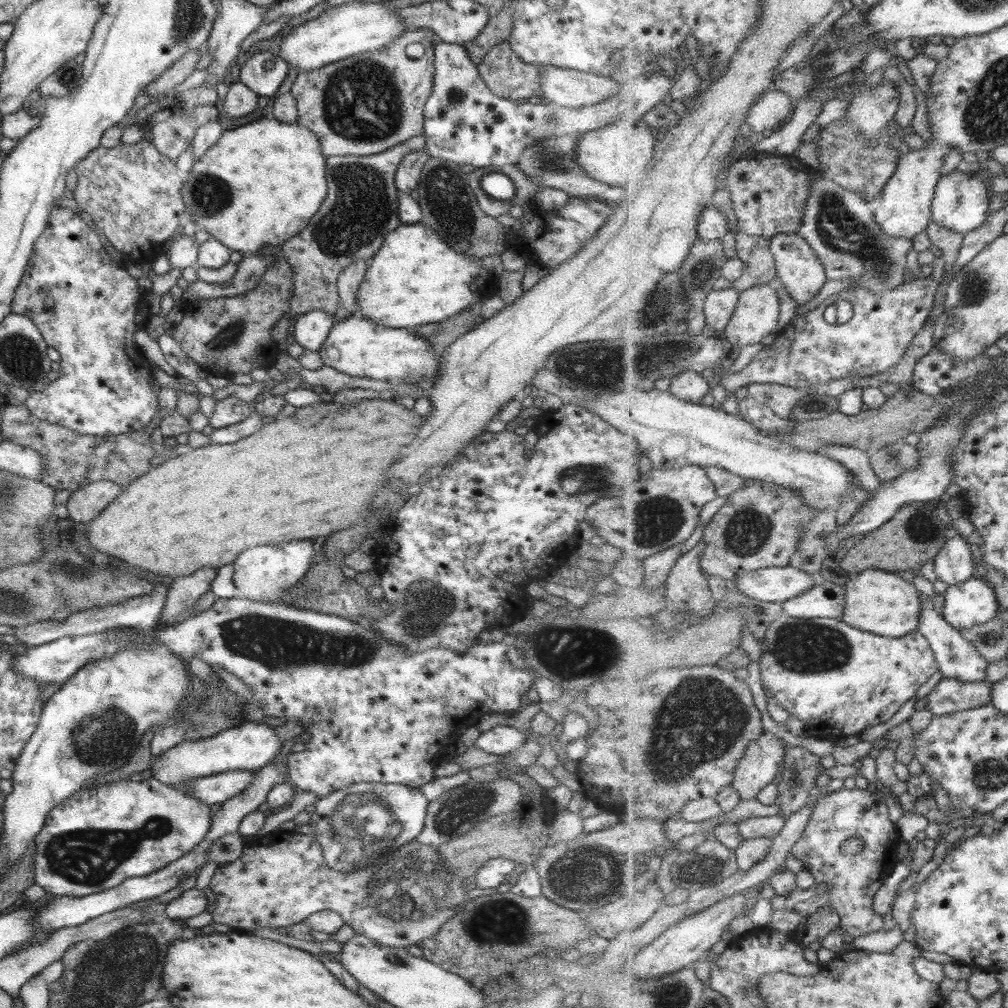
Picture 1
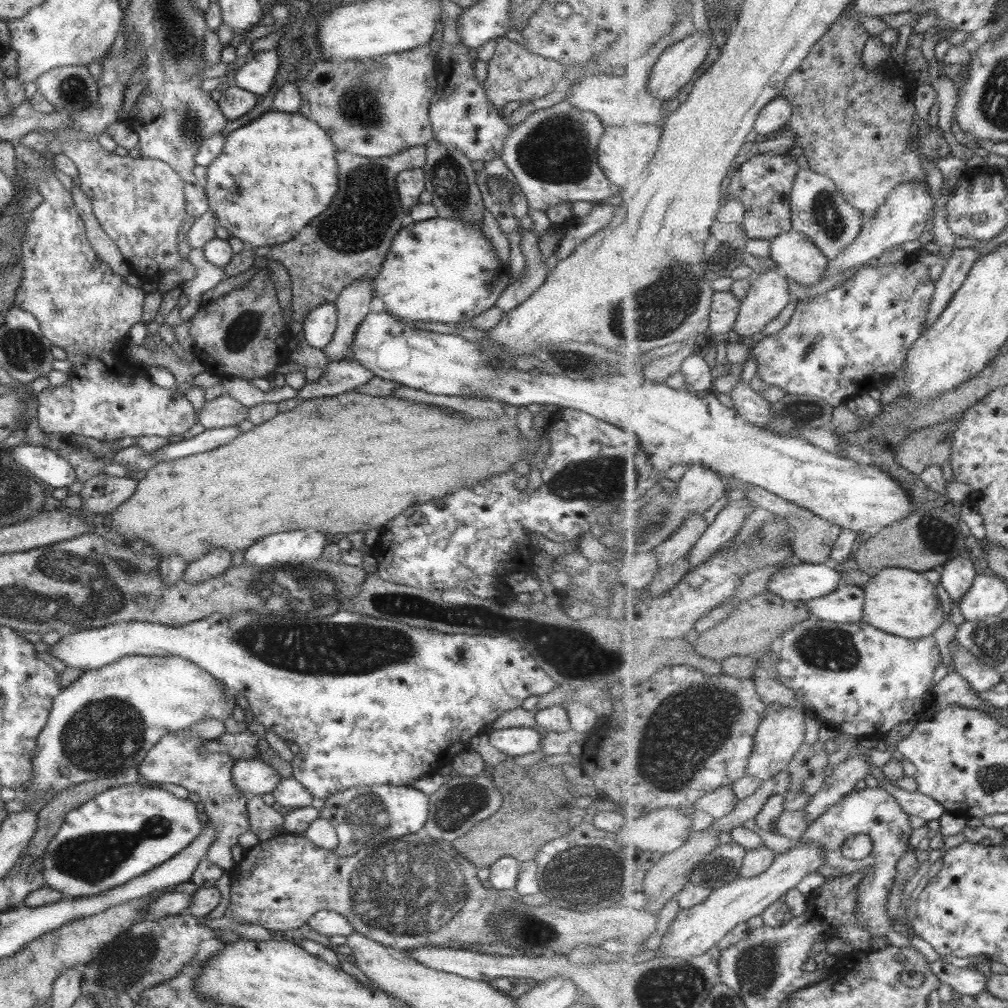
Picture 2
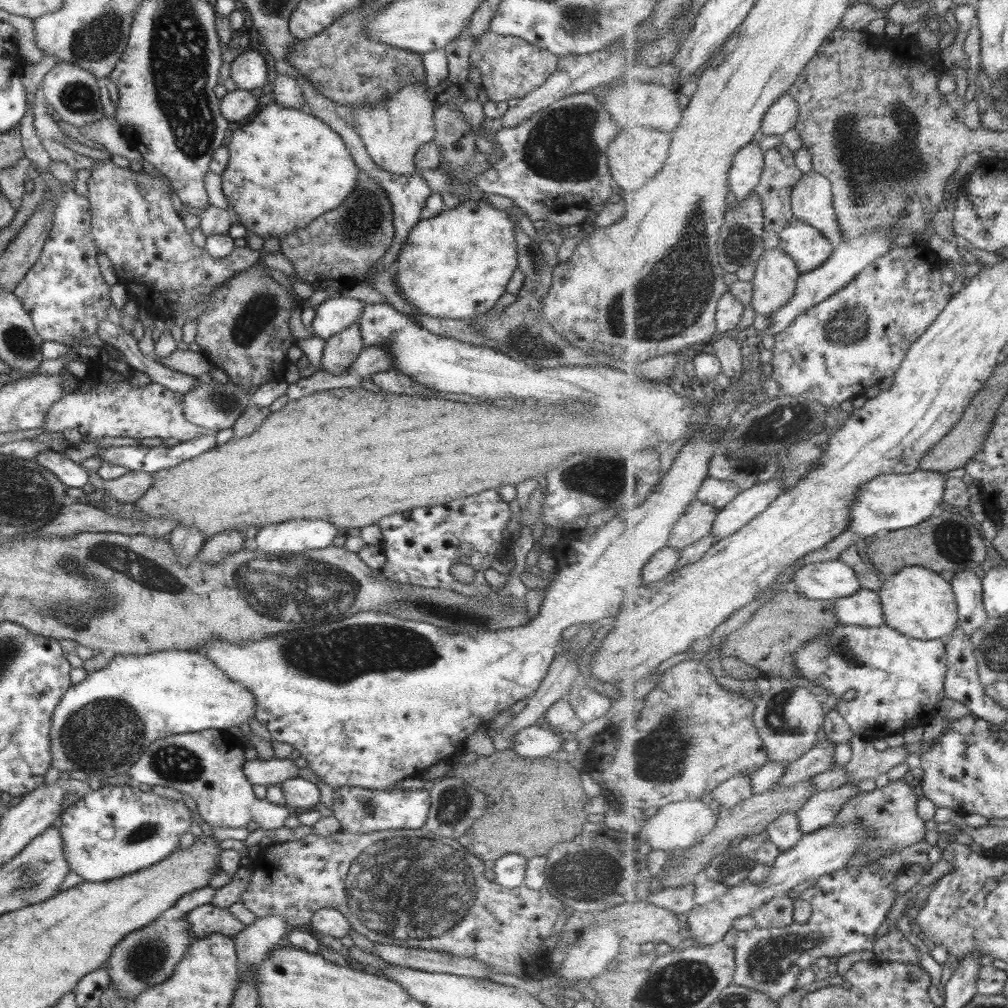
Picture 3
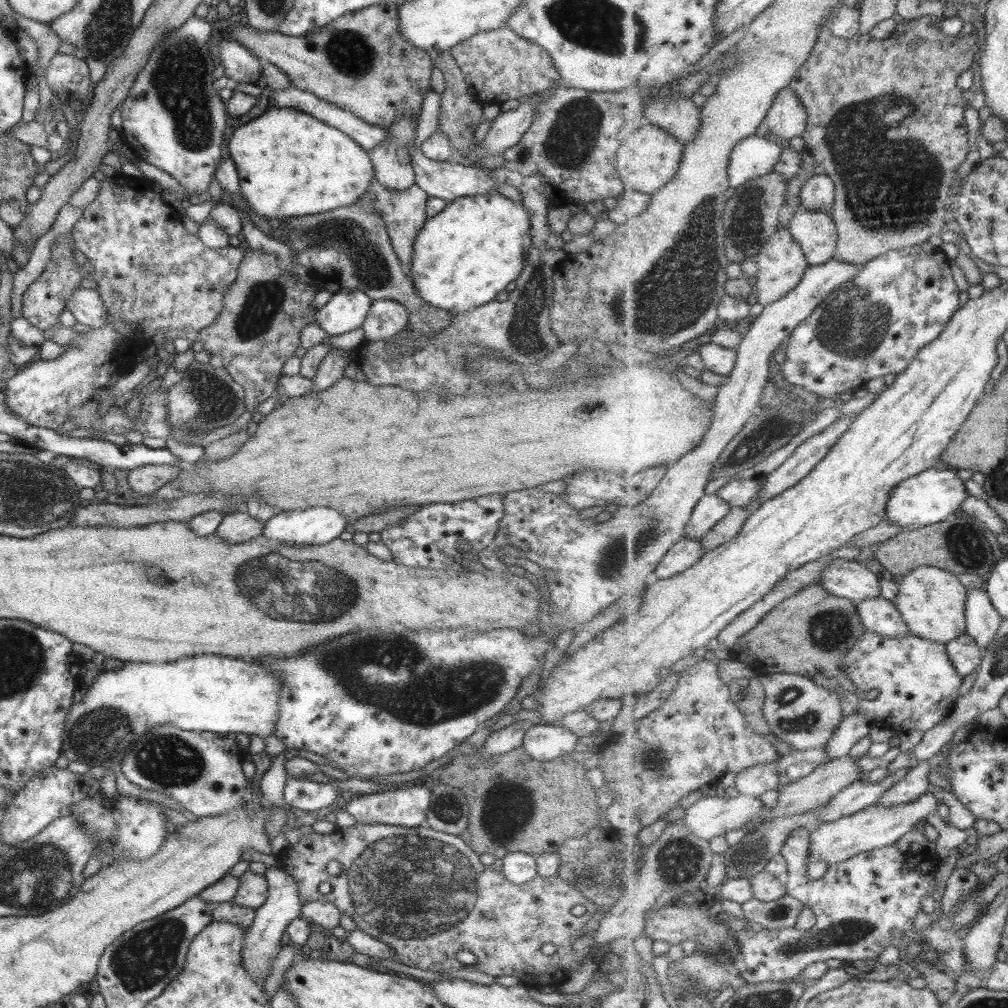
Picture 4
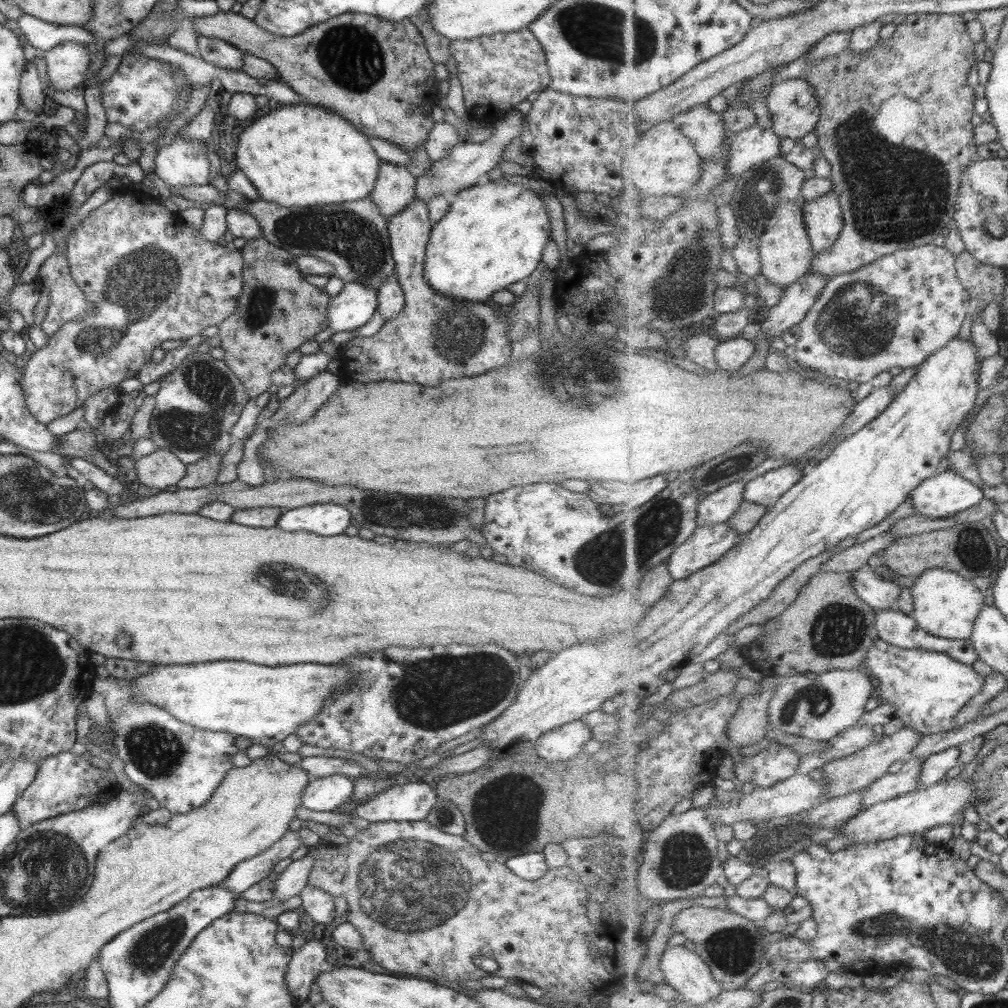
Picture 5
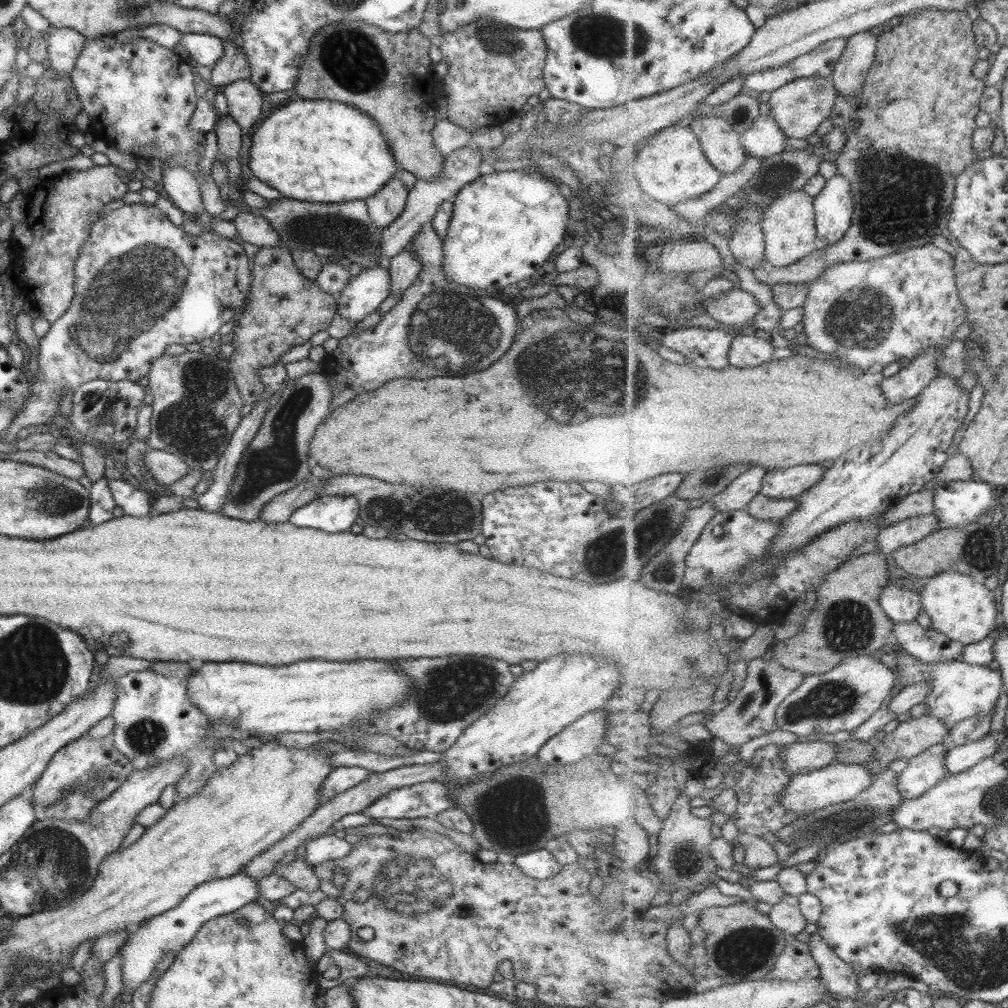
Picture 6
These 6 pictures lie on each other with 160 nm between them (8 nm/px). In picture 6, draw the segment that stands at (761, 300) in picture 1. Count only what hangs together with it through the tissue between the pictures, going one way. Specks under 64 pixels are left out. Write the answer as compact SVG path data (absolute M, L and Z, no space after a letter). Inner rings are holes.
M803 189L779 195L765 211L763 226L766 241L765 259L779 268L791 266L805 259L823 246L818 238L815 198Z

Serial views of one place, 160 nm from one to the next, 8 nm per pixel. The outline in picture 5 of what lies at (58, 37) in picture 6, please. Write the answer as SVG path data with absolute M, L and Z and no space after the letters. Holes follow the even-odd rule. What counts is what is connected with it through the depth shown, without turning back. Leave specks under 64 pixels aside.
M64 42L44 51L46 74L56 91L67 92L82 84L89 64L89 53L82 45Z

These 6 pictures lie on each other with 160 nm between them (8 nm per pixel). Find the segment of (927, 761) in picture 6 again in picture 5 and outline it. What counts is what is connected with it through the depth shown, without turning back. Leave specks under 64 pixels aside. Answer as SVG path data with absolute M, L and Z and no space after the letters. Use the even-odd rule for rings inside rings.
M910 758L904 762L903 767L896 773L887 773L862 790L862 810L867 810L874 804L897 798L898 796L913 792L922 786L922 775L925 760Z

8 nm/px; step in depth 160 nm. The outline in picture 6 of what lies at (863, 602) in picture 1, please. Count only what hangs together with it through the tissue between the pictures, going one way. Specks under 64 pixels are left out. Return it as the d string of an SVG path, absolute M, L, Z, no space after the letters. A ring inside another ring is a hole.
M942 572L929 578L921 595L924 611L933 621L932 628L964 645L985 640L1001 621L994 590L961 572Z

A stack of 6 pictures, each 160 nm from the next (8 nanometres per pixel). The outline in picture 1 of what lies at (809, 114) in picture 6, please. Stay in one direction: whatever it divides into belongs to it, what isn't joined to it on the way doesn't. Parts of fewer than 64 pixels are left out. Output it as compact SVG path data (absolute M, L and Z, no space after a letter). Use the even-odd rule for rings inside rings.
M769 90L755 103L750 110L746 122L755 133L765 135L778 126L785 123L793 114L795 103L786 93L777 90Z

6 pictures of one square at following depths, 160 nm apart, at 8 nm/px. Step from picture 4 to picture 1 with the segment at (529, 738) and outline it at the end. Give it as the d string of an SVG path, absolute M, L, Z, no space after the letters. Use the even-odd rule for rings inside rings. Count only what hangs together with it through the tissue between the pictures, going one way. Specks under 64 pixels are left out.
M493 726L491 730L483 732L474 741L475 748L487 754L503 755L507 752L517 750L522 742L529 739L529 736L522 734L511 726Z

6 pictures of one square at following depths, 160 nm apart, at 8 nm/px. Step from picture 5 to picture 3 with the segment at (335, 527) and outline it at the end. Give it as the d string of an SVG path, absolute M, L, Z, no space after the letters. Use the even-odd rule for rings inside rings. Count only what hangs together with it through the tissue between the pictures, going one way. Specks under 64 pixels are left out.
M323 520L263 525L256 531L252 548L263 554L308 554L327 548L340 532Z

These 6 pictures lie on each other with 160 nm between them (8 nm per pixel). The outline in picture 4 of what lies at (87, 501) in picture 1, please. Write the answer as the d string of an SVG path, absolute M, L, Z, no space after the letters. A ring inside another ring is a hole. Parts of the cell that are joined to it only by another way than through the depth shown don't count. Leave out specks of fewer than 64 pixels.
M147 464L128 470L127 484L135 494L150 495L169 480L173 480L180 470L174 464Z

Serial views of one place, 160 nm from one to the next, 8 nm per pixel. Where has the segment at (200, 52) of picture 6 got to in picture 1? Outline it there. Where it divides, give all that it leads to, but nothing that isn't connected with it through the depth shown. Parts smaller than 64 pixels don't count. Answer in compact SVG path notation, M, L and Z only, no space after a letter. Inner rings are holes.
M269 51L257 52L242 64L239 83L257 96L273 96L287 74L287 63Z

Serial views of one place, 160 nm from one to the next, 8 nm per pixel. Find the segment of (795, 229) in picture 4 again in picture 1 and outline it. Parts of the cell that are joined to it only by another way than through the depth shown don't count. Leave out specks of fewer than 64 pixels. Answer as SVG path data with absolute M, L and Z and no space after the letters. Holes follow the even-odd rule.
M782 233L775 236L770 242L770 250L776 258L778 281L796 301L797 306L811 302L829 279L826 276L826 266L822 264L822 260L819 260L819 256L810 246L810 242L804 240L797 233Z

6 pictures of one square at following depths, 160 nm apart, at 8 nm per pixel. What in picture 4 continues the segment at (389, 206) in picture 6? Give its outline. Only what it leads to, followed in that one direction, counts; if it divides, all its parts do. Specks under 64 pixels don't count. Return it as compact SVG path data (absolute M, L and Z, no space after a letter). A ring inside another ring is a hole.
M399 117L388 127L386 141L374 146L366 154L371 161L374 177L384 187L405 190L414 182L415 174L408 155L408 148L414 145L417 121L411 117Z

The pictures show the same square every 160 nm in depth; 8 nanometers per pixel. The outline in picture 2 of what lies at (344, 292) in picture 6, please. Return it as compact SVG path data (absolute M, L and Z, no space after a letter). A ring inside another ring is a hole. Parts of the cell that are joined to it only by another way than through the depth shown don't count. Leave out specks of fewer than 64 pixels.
M327 302L312 308L302 321L304 343L310 348L322 350L332 338L336 327L335 305Z

